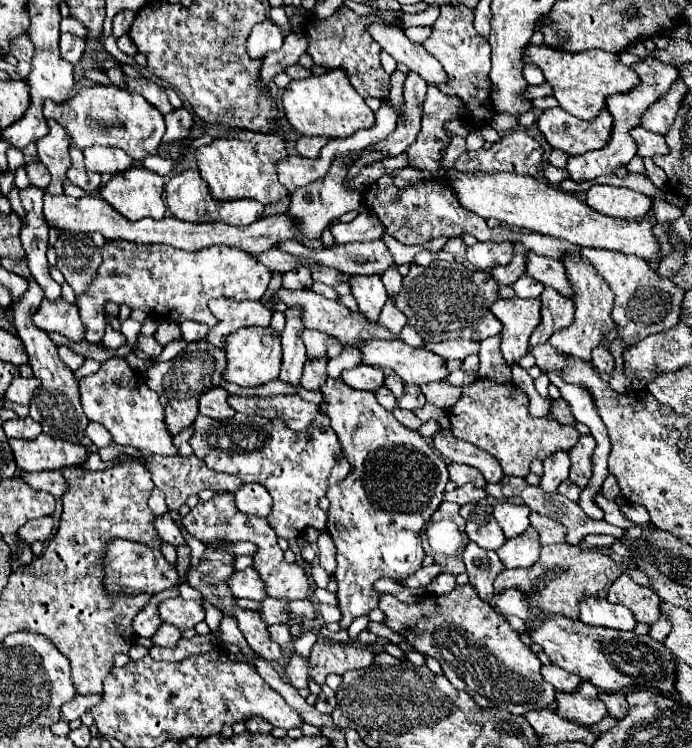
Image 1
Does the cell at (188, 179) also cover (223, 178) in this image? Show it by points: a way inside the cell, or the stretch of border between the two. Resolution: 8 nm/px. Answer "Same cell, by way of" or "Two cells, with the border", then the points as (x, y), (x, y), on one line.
Two cells, with the border (198, 170), (201, 178), (207, 183), (211, 194), (217, 200), (251, 199), (256, 200), (256, 203), (266, 205)

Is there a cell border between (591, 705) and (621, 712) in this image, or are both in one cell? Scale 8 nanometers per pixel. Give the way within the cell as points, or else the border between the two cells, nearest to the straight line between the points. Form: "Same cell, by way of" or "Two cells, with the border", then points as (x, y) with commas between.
Two cells, with the border (598, 691), (599, 700), (603, 702), (604, 707), (607, 707), (607, 718)

